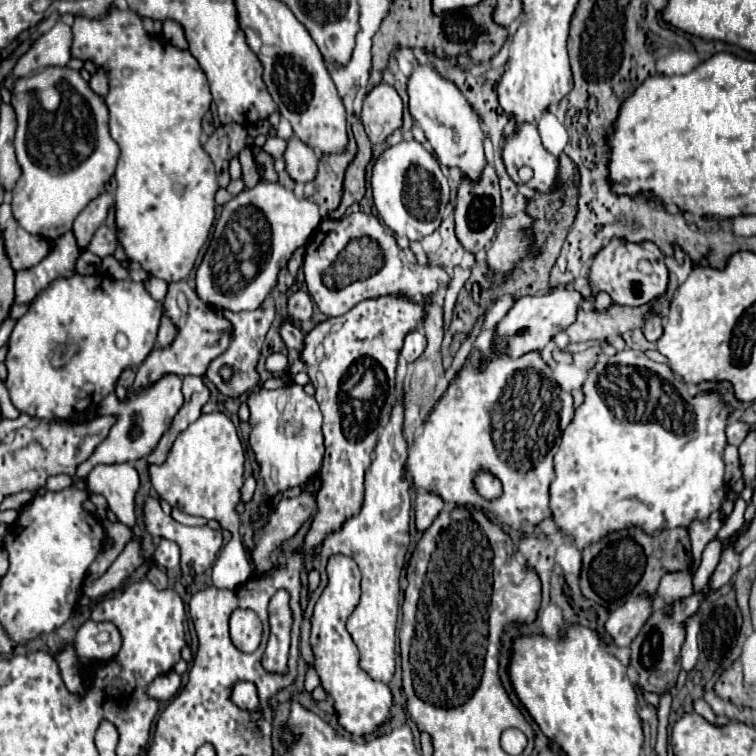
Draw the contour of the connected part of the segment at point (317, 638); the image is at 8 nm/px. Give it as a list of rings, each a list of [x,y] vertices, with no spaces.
[[[332,556],[328,560],[328,586],[324,588],[320,600],[316,602],[312,616],[312,652],[314,668],[320,676],[320,686],[334,700],[334,710],[338,714],[338,724],[352,736],[366,736],[388,722],[392,706],[392,692],[384,682],[370,678],[358,666],[358,648],[346,630],[346,620],[354,612],[360,600],[360,570],[348,556]]]

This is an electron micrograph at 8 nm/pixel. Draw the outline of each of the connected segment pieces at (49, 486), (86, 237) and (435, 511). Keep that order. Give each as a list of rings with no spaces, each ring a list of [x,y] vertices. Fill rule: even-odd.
[[[50,476],[50,480],[46,480],[46,490],[62,490],[62,488],[68,488],[72,484],[72,478],[70,476]]]
[[[104,192],[104,194],[100,194],[96,200],[92,200],[92,202],[78,214],[78,218],[74,220],[72,232],[74,232],[74,236],[76,236],[76,240],[78,240],[78,246],[80,246],[82,250],[88,248],[88,244],[90,244],[94,232],[104,224],[104,220],[106,220],[108,210],[110,210],[112,204],[114,204],[114,198],[112,198],[108,192]]]
[[[418,492],[414,504],[418,532],[424,532],[434,522],[434,518],[440,514],[442,508],[444,508],[444,500],[436,492]]]

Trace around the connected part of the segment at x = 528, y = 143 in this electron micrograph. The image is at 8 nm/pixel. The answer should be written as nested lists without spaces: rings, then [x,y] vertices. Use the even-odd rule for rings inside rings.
[[[522,124],[518,132],[506,138],[502,148],[502,158],[510,178],[520,184],[518,168],[530,166],[534,178],[526,184],[532,190],[548,194],[558,188],[558,156],[550,154],[538,136],[534,124]]]

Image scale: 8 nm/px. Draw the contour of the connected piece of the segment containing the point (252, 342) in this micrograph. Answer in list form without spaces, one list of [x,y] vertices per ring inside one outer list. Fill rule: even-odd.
[[[272,298],[264,300],[262,306],[256,308],[256,310],[252,310],[252,312],[222,312],[222,314],[224,314],[224,316],[232,322],[232,326],[234,326],[234,340],[232,340],[230,348],[210,364],[206,376],[208,376],[208,378],[216,384],[216,388],[218,388],[220,392],[224,392],[226,396],[240,396],[240,394],[252,390],[252,388],[258,384],[258,380],[260,380],[260,376],[258,376],[258,372],[256,372],[256,362],[258,362],[258,358],[260,358],[260,350],[262,350],[266,332],[268,332],[272,320],[274,320],[274,300],[272,300]],[[222,366],[234,368],[234,376],[230,376],[228,382],[222,380],[222,376],[220,376],[220,368],[222,368]]]

